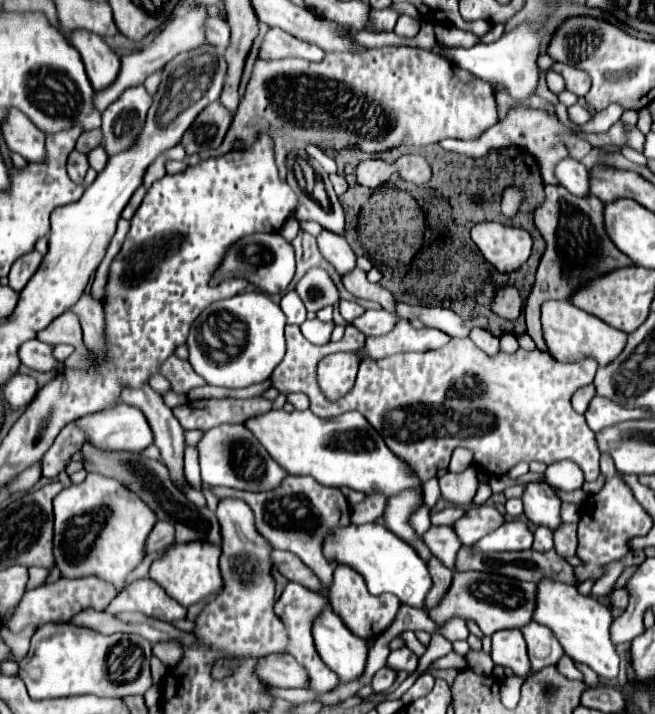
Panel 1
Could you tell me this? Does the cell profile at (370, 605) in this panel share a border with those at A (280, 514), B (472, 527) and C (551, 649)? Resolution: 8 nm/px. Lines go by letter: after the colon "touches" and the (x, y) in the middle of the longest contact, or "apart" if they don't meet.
A: touches (332, 577)
B: apart
C: apart

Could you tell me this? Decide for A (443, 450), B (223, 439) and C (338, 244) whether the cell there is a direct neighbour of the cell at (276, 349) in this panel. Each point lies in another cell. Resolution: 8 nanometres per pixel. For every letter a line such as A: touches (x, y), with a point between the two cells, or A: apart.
A: touches (284, 354)
B: apart
C: apart

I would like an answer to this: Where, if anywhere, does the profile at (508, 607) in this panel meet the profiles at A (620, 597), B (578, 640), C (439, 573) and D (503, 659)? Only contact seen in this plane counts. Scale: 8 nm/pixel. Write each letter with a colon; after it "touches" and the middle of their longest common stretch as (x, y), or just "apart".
A: apart
B: touches (535, 602)
C: touches (444, 596)
D: touches (505, 628)

